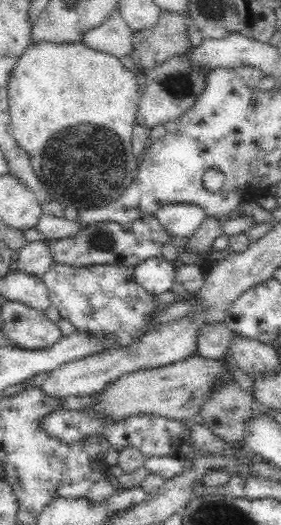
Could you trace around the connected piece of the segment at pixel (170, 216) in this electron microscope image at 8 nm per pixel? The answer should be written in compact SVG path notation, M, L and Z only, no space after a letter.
M164 204L154 215L168 234L180 238L192 236L207 217L198 204Z

